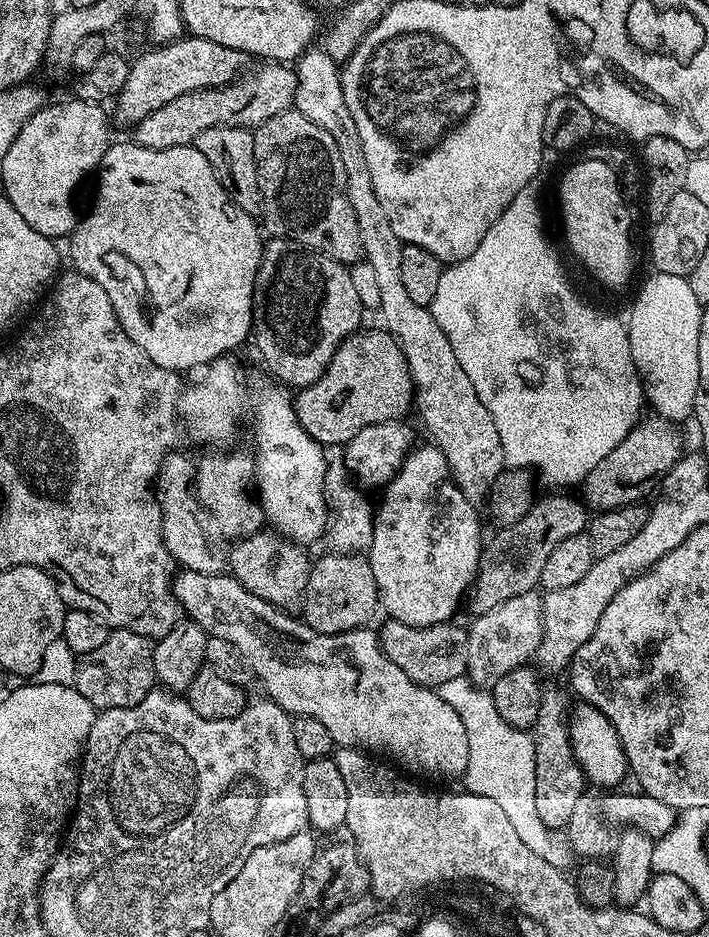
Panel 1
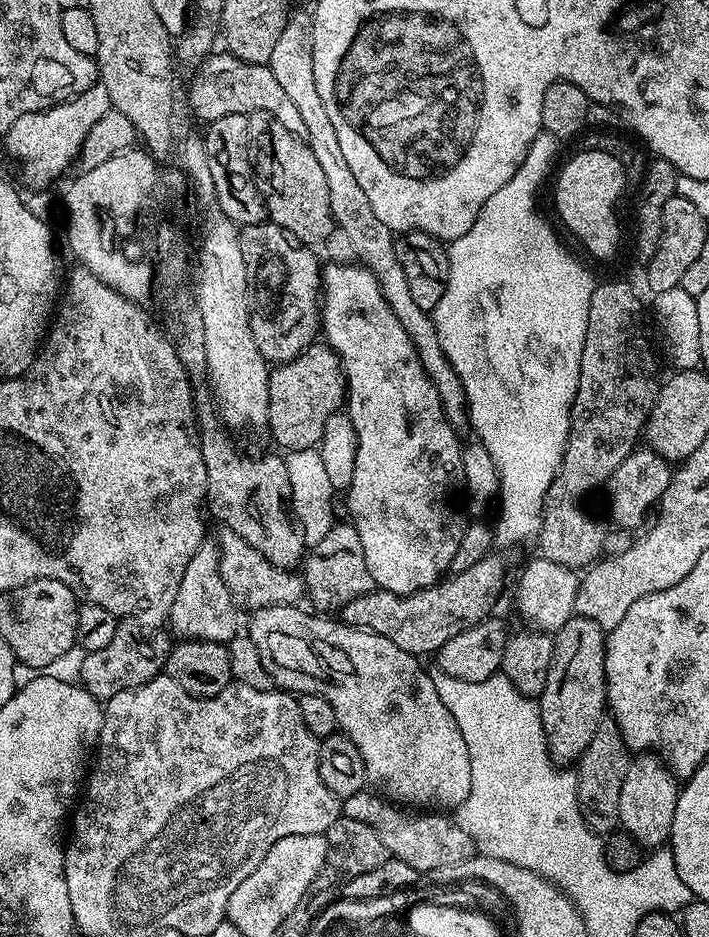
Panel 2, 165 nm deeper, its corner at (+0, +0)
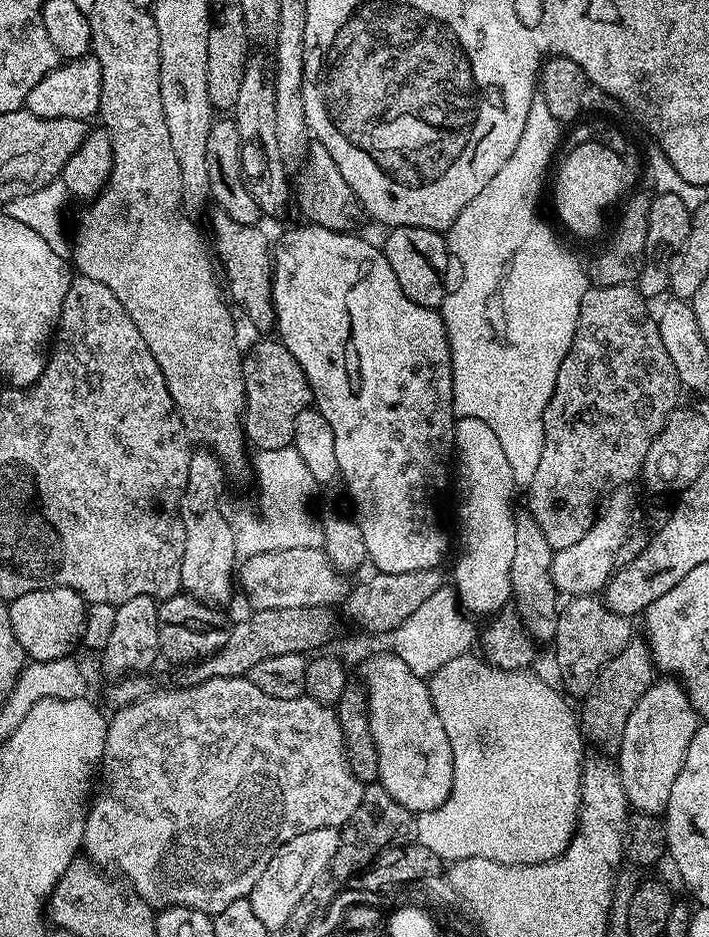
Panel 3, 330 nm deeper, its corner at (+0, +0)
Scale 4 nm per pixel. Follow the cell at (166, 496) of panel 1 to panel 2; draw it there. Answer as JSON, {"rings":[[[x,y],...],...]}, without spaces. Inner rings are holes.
{"rings":[[[226,527],[219,529],[218,547],[220,550],[220,577],[226,582],[226,590],[230,590],[232,601],[241,609],[255,610],[266,606],[279,604],[299,605],[300,599],[304,600],[304,577],[299,571],[285,570],[266,562],[246,538],[238,538],[234,530]]]}

